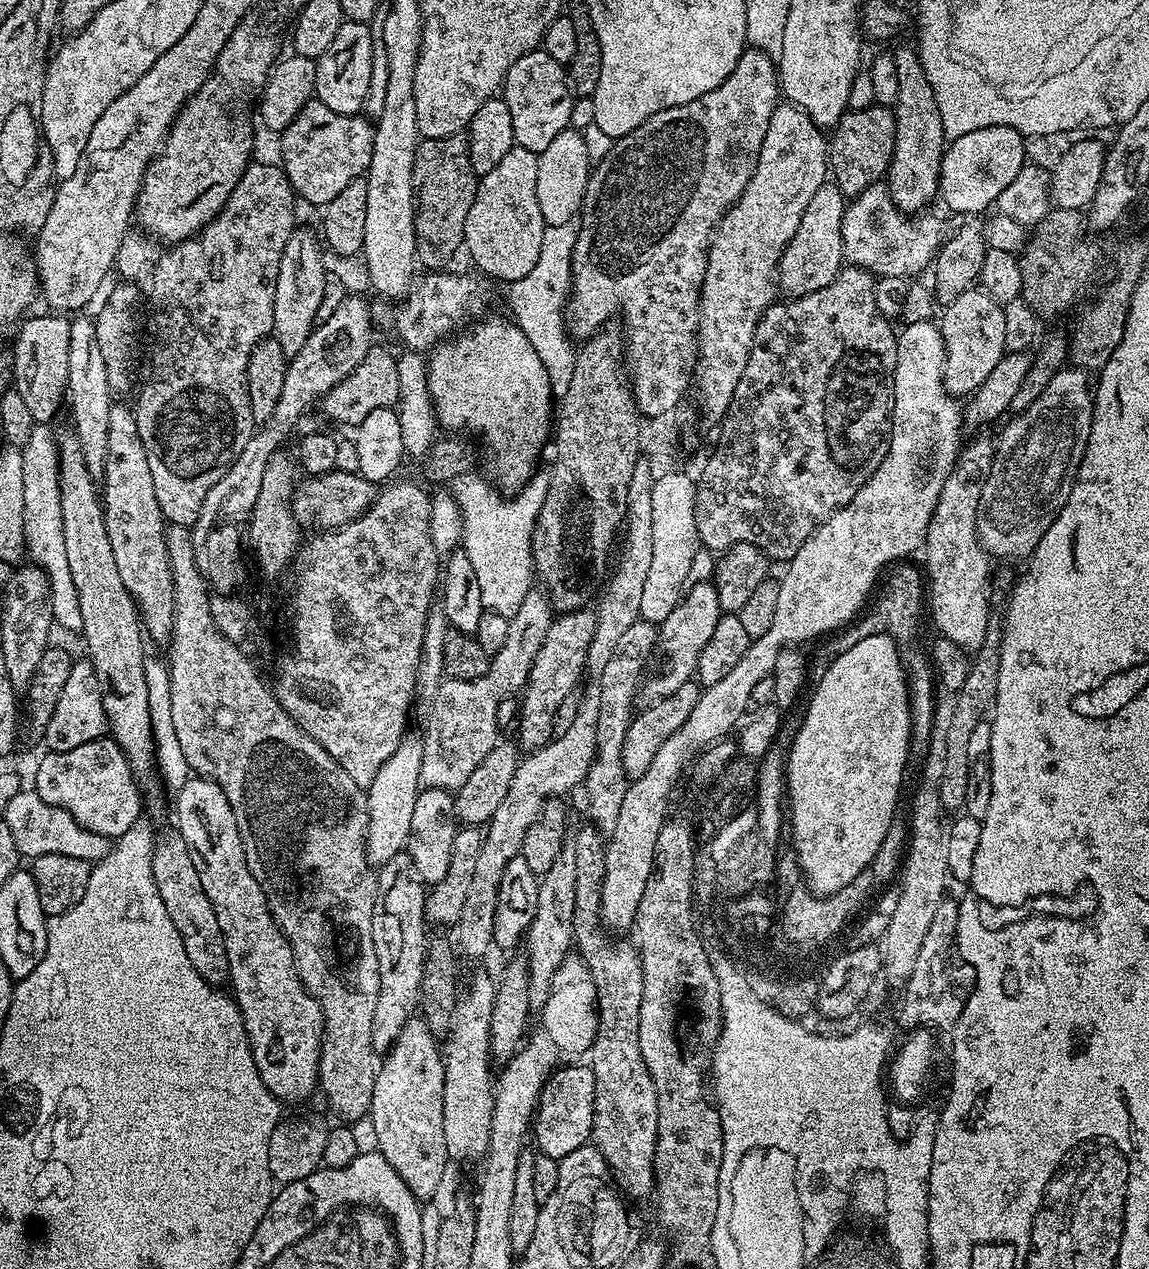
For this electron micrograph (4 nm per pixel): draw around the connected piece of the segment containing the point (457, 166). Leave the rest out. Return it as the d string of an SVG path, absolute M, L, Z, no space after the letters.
M464 134L455 136L447 136L441 140L421 139L416 146L416 157L414 158L414 174L412 175L412 192L416 196L416 217L414 218L414 230L416 231L416 259L421 265L424 264L428 270L440 270L456 256L456 251L461 251L464 242L464 231L466 230L466 214L470 214L470 206L474 206L474 198L476 197L476 186L478 177L474 174L474 170L470 166L470 154L468 153L468 137Z

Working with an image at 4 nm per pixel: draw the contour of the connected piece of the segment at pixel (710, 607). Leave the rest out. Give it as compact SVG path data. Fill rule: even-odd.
M715 583L693 584L685 591L680 598L680 604L670 610L670 618L666 618L664 623L659 625L658 648L660 652L664 651L664 669L657 676L648 676L643 681L643 694L645 692L648 698L669 696L671 692L678 690L678 686L695 677L702 650L706 650L706 642L710 642L714 626L718 626L721 615Z

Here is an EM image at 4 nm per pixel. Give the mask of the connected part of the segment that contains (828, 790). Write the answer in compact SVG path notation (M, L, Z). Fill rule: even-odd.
M888 635L867 636L856 645L850 646L846 654L834 658L822 680L814 684L812 697L808 700L808 709L803 709L800 729L787 755L787 797L786 808L792 811L792 844L796 847L796 856L800 859L803 879L808 888L817 897L833 896L842 886L854 882L871 865L875 856L881 855L884 839L892 828L892 819L896 816L896 803L900 800L900 787L904 784L904 767L908 764L908 752L912 735L910 734L910 710L908 696L908 677L904 664L900 660L896 643Z

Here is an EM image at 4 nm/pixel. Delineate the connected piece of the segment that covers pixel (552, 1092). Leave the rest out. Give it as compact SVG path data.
M564 1066L555 1073L554 1079L540 1094L534 1117L534 1140L536 1136L539 1155L560 1161L586 1144L594 1122L595 1093L595 1080L586 1078L585 1069L583 1072L580 1066Z

